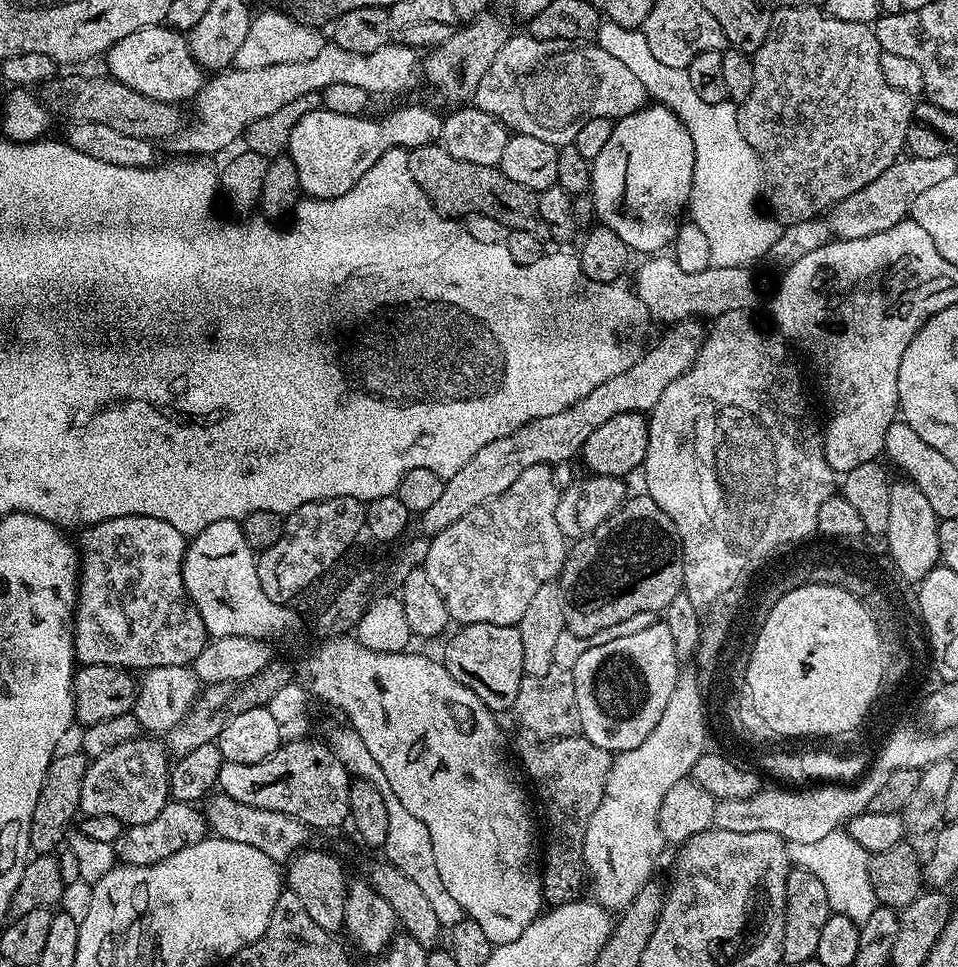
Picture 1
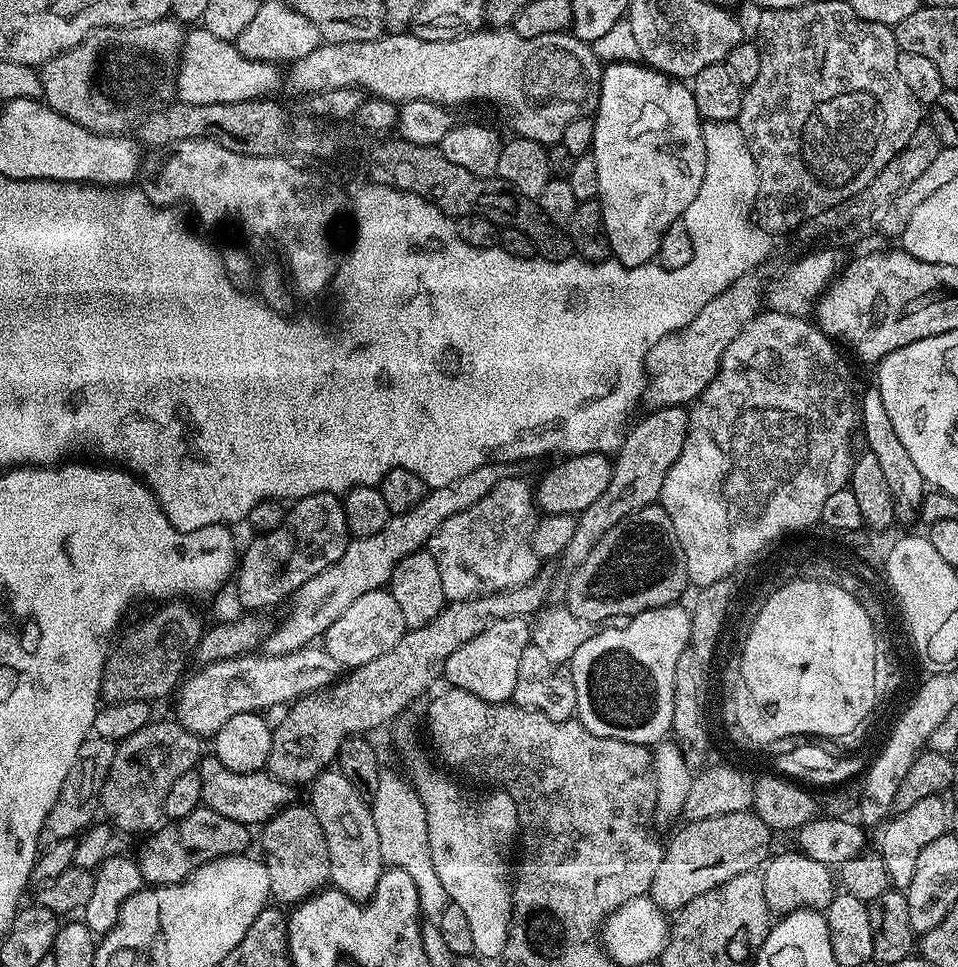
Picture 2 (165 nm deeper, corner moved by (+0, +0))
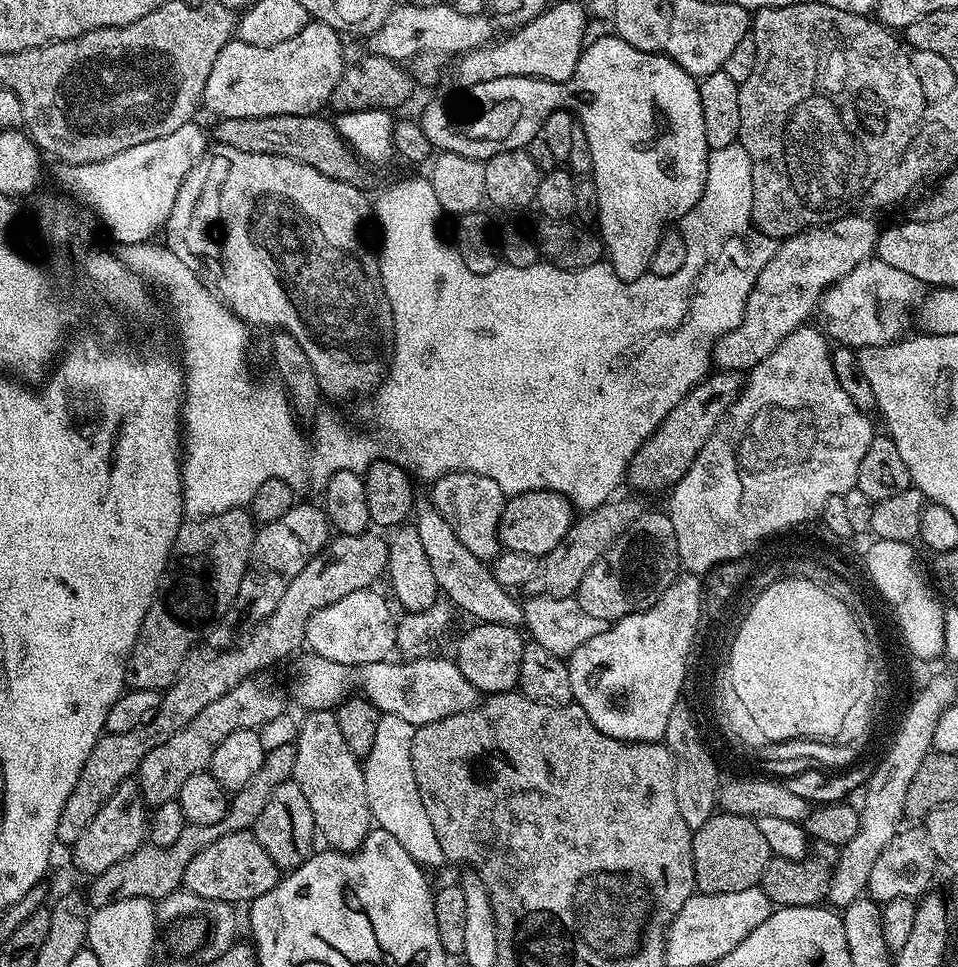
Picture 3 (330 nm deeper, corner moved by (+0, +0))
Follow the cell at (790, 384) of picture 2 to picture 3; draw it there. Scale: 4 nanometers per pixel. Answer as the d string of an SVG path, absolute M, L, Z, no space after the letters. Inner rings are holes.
M803 326L791 332L788 337L782 339L781 344L768 357L750 369L743 381L740 395L728 407L728 412L718 422L714 434L710 434L706 446L702 446L702 450L698 450L690 470L686 470L686 474L676 483L675 488L671 489L670 495L667 497L669 500L666 514L674 526L674 538L676 539L676 549L680 555L680 567L688 564L689 568L703 569L709 564L715 563L716 560L737 556L737 553L744 552L745 548L749 548L749 545L752 545L757 537L764 536L764 533L772 532L772 529L783 527L785 524L791 524L792 521L803 520L811 513L823 513L821 504L824 504L824 501L830 501L830 498L835 496L847 497L848 491L853 491L856 488L858 465L862 463L862 457L865 456L866 450L870 450L874 429L872 429L871 422L868 421L870 419L869 413L854 406L854 402L850 402L850 394L846 394L846 390L842 390L842 386L834 374L830 344L824 341L824 336L818 329L810 327L812 326Z

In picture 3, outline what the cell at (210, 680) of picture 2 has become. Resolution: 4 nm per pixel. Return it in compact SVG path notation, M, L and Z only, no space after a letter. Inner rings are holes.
M308 654L292 680L292 692L304 710L332 710L359 690L381 713L397 715L415 726L438 722L450 714L475 708L478 703L476 687L462 674L455 659L434 659L408 658L405 664L395 664L395 659L389 658L362 666L346 666L342 662L330 662L330 658Z

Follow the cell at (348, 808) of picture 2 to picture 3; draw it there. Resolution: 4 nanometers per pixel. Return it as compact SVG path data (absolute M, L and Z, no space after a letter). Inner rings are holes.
M312 710L307 713L305 720L301 719L294 741L296 757L292 779L306 794L306 802L310 802L310 810L314 814L316 831L325 840L329 849L337 852L357 852L369 832L374 827L371 808L367 804L366 782L361 761L346 746L346 738L342 738L342 730L336 721L336 713L332 710Z

